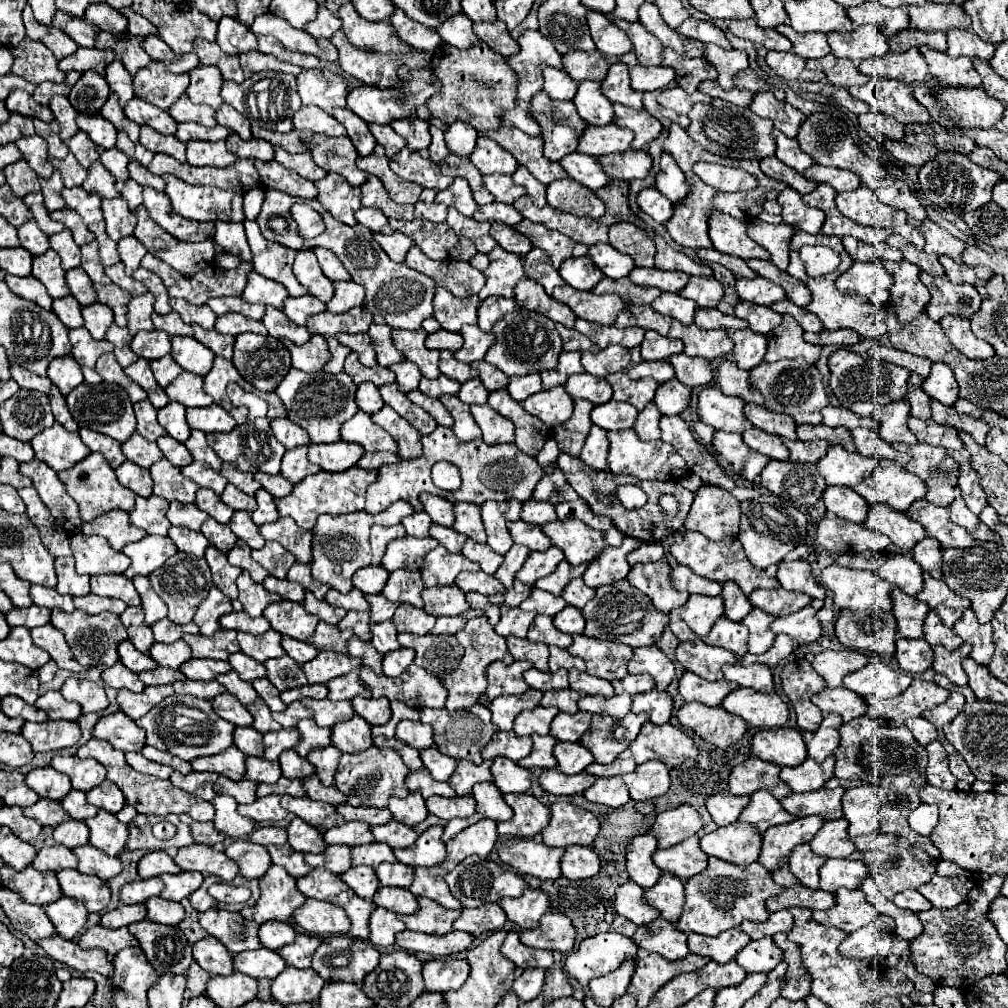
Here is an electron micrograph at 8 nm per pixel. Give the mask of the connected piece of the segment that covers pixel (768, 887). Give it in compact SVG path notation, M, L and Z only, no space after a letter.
M709 857L707 869L685 883L685 907L675 927L683 933L715 937L723 931L739 927L743 921L767 921L769 911L765 909L765 901L773 895L781 895L781 891L785 891L785 887L777 885L773 875L767 873L767 869L757 861L741 867L717 857Z

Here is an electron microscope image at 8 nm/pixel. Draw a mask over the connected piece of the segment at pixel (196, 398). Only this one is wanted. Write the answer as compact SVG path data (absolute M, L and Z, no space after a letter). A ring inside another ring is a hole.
M183 371L167 389L171 401L177 401L185 407L207 407L213 403L211 395L203 391L203 377L193 375L189 371Z

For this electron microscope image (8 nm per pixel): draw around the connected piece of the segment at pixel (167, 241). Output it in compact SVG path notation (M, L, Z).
M143 205L135 209L137 225L135 225L135 237L145 245L145 249L163 259L167 265L171 265L181 275L195 275L203 271L203 267L211 265L215 259L215 241L199 241L199 243L183 243L175 239L173 235L165 233L155 221L149 219L149 213Z

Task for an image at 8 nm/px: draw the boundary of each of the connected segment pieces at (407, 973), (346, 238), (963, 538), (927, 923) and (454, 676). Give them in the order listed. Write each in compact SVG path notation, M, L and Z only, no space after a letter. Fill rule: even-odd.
M407 951L383 953L379 967L363 981L363 991L379 1007L409 1007L423 991L421 961Z
M267 189L265 191L265 201L263 201L261 213L259 213L259 217L256 219L265 239L281 243L281 245L285 245L289 249L295 249L295 251L313 249L313 247L331 249L341 259L345 269L351 273L353 281L365 287L365 293L367 293L365 309L371 311L373 315L381 315L385 319L385 323L391 325L393 329L419 329L421 321L425 317L433 315L433 291L435 291L435 281L433 279L429 279L423 273L417 273L415 269L409 269L405 263L391 261L385 255L385 251L379 247L379 243L375 243L373 233L367 227L363 227L359 223L353 225L353 227L349 227L345 223L339 223L327 209L323 209L323 205L317 203L317 199L311 201L311 207L323 217L327 229L325 229L323 235L319 235L315 239L309 239L309 241L301 239L297 235L295 221L291 221L291 217L289 217L289 207L293 203L295 203L295 197L283 193L279 189ZM271 217L287 217L289 219L285 235L273 233L273 229L269 227Z
M925 499L915 501L907 511L907 517L915 519L917 523L921 523L927 531L927 537L935 537L943 549L947 547L971 547L975 545L975 541L971 539L971 535L967 535L967 531L963 527L959 527L957 523L953 523L949 519L949 511L943 507L937 507Z
M993 875L983 883L977 883L971 889L969 901L963 901L953 909L929 909L919 913L923 923L923 933L911 941L911 961L913 965L927 975L935 985L951 985L959 987L959 981L973 985L979 979L995 973L1003 973L1007 969L1005 961L1005 943L999 939L995 925L987 919L987 911L991 901L999 895L999 887L1003 885L1001 875Z
M485 615L467 621L465 629L459 631L459 633L455 633L455 637L457 637L457 641L465 647L465 655L463 655L461 665L459 665L457 669L449 673L444 673L439 678L448 693L445 707L447 707L447 709L465 709L465 707L475 705L477 699L479 699L479 695L481 695L481 693L485 691L485 687L487 687L485 667L487 667L491 661L511 663L513 657L511 657L511 653L509 653L509 649L507 649L505 639L493 631L493 627L487 623L487 617L485 617Z

